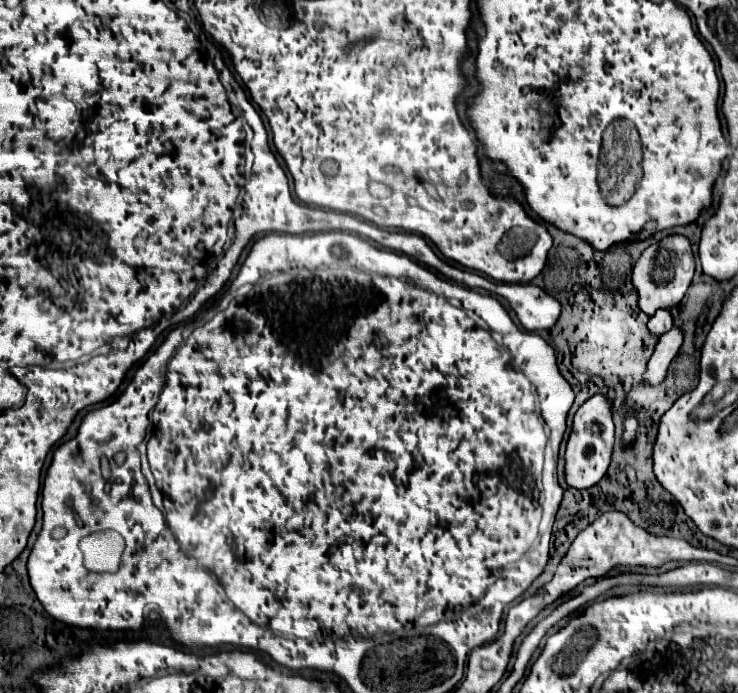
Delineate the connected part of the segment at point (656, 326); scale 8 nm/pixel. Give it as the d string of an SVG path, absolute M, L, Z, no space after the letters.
M657 312L653 318L649 318L649 332L655 334L655 336L661 336L665 332L669 332L669 328L673 326L673 318L671 318L671 312Z

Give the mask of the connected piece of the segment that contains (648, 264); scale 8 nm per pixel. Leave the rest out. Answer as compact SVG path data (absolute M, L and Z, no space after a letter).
M667 236L659 242L659 246L649 246L641 258L635 262L633 266L633 274L631 274L631 282L637 290L637 298L639 298L639 308L647 314L653 316L657 310L673 310L675 306L679 306L679 302L683 300L691 278L695 272L695 258L691 252L691 244L685 236Z

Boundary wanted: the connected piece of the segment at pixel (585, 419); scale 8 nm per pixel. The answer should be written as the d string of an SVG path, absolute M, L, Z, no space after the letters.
M597 394L589 398L575 414L573 430L565 450L565 482L571 488L587 490L593 488L607 472L613 452L613 420L611 420L611 402L609 398Z

